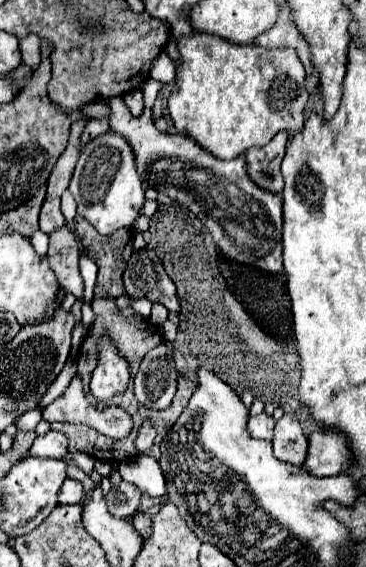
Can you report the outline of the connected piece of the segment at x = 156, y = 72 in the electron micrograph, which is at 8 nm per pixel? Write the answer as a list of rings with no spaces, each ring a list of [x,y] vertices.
[[[163,51],[159,55],[159,59],[155,59],[153,67],[151,67],[151,79],[157,79],[157,81],[163,81],[163,83],[171,83],[175,79],[175,65],[173,61],[169,59],[167,51]]]

